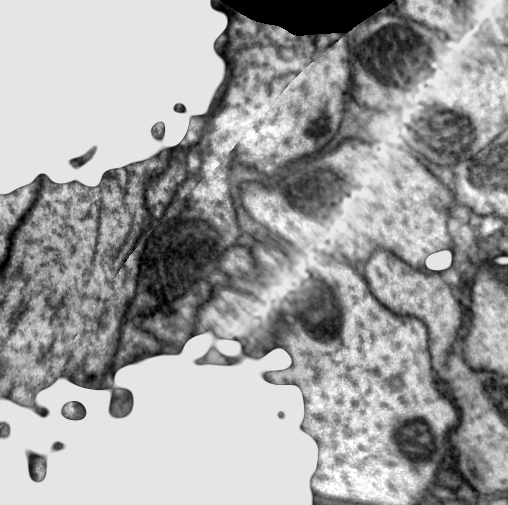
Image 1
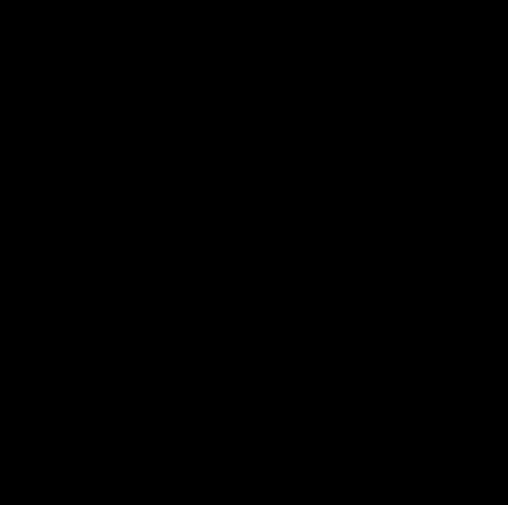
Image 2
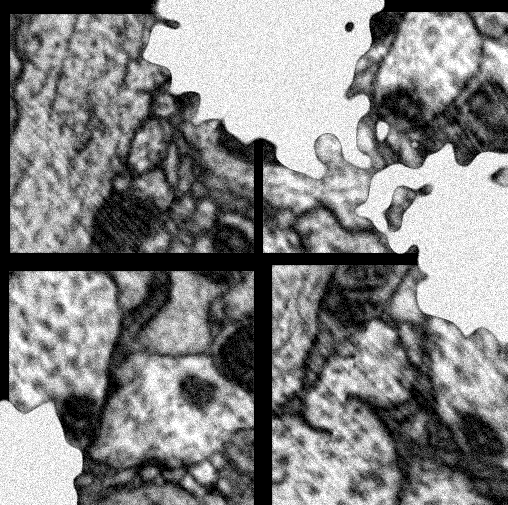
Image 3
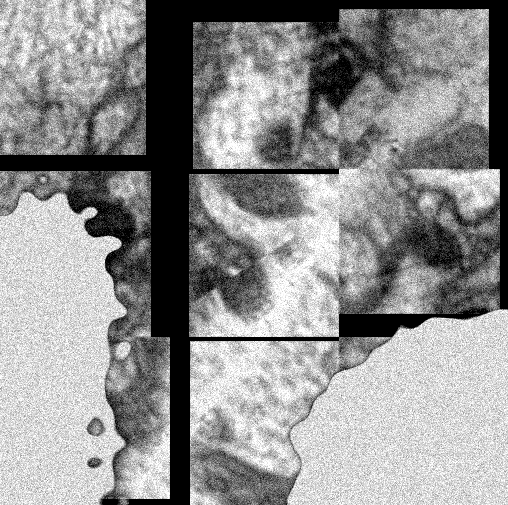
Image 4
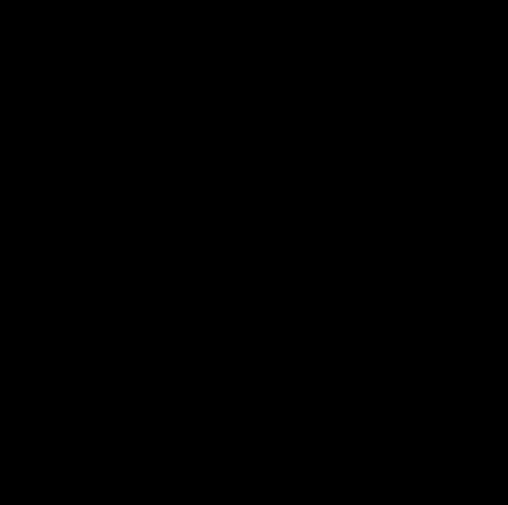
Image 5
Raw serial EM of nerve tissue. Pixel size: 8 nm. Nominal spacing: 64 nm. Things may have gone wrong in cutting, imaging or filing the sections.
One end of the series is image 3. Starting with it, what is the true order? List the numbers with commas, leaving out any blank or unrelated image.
3, 4, 1

